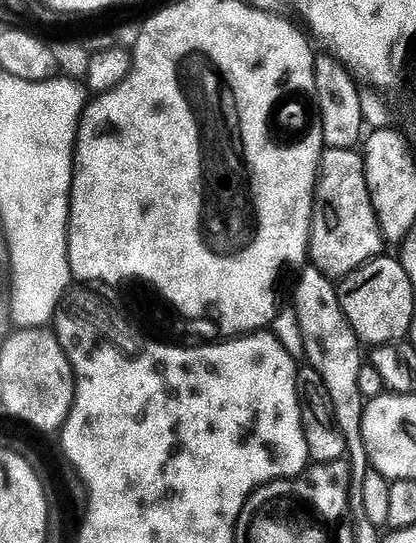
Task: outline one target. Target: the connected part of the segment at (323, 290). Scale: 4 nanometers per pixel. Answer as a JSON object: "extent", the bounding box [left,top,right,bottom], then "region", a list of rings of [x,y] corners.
{"extent":[291,267,371,495],"region":[[[316,267],[308,268],[302,271],[301,278],[297,281],[297,290],[293,293],[291,305],[299,319],[299,331],[303,331],[304,360],[308,368],[323,375],[323,387],[327,387],[327,395],[331,395],[335,419],[339,423],[339,431],[343,431],[345,440],[351,489],[354,494],[359,495],[363,491],[363,481],[371,472],[367,447],[363,443],[363,415],[367,399],[359,391],[363,343],[351,327],[347,315],[343,315],[334,278]]]}

